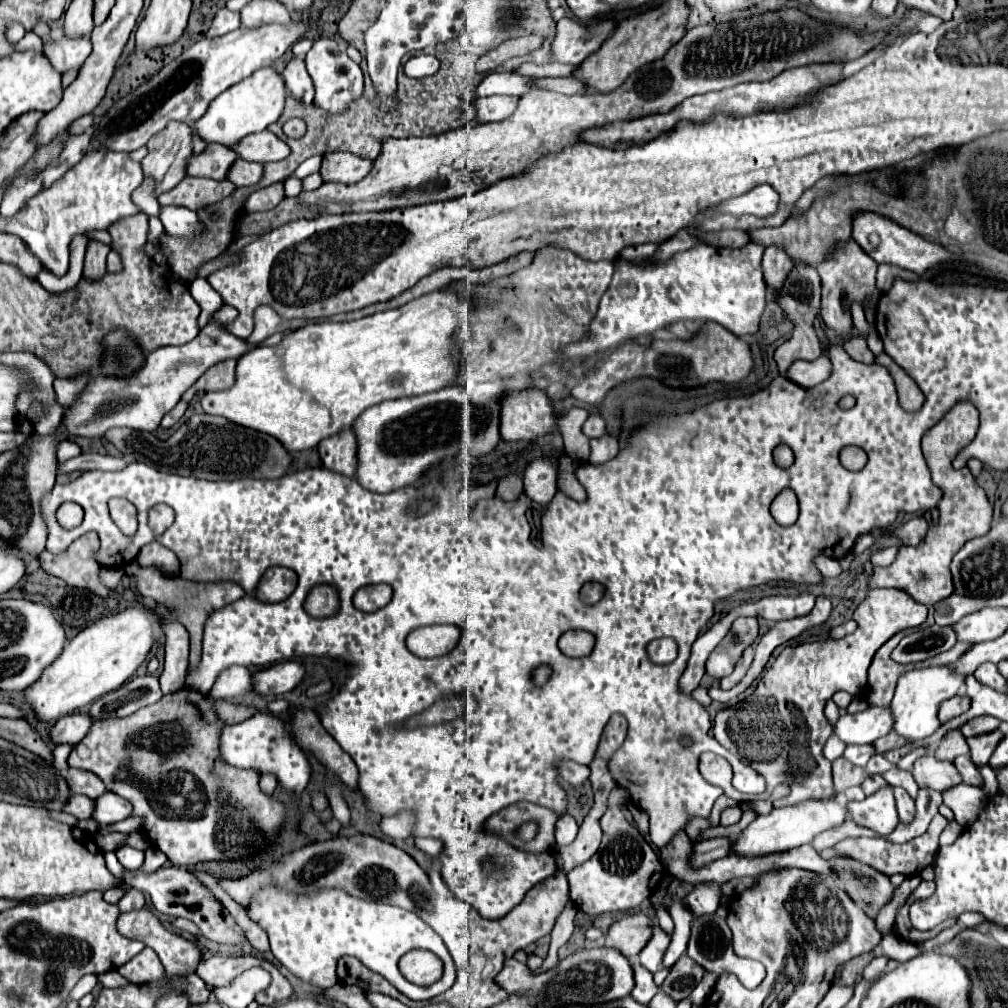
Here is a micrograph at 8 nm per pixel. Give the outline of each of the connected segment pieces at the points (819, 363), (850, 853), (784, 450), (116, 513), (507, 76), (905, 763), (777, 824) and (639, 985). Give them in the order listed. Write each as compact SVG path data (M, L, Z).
M820 356L814 362L804 362L804 360L794 362L794 366L790 366L790 370L788 370L788 376L798 386L812 388L812 386L818 386L820 382L828 380L830 372L832 372L832 364L824 364L824 356Z
M936 814L930 828L910 840L910 842L904 842L904 844L892 844L892 842L886 842L886 840L880 840L880 838L846 838L842 842L838 842L836 846L832 846L830 850L822 850L820 856L830 860L834 856L846 856L846 858L852 858L852 860L858 860L862 864L868 864L872 866L874 870L886 874L886 876L892 876L892 874L906 874L906 876L912 876L912 874L918 874L922 868L930 866L934 862L934 854L939 849L939 837L940 832L948 826L948 820L942 816L942 814Z
M780 444L776 450L774 450L774 460L780 468L788 468L794 464L794 452L790 450L790 446L786 444Z
M112 498L112 500L108 502L108 506L110 506L112 522L122 530L122 534L124 534L124 536L134 536L134 534L136 534L136 528L138 528L134 504L130 504L130 502L124 500L124 498Z
M490 72L478 86L474 86L474 98L494 96L494 94L510 94L522 96L532 90L532 78L518 76L514 72Z
M920 746L916 749L914 749L912 752L905 755L897 764L898 768L902 770L912 770L914 762L917 758L923 756L925 753L925 750L927 750L927 746Z
M810 800L800 802L798 806L788 808L774 808L766 816L758 816L752 824L748 824L740 834L730 838L730 852L744 858L754 856L766 856L766 854L778 854L786 852L790 848L810 844L814 834L820 834L822 830L828 830L830 826L836 826L848 818L844 804L836 800Z
M630 958L630 962L634 966L634 978L636 978L636 986L634 986L630 996L640 1004L648 1004L654 998L654 994L658 992L658 988L656 988L656 984L652 980L652 974L646 968L640 966L638 958Z

